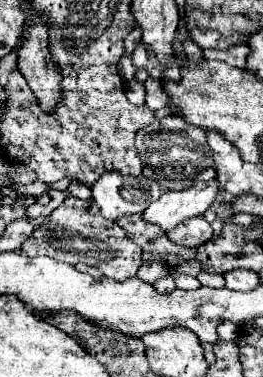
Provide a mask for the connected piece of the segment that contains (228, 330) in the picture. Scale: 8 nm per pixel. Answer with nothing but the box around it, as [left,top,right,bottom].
[218,321,240,339]

